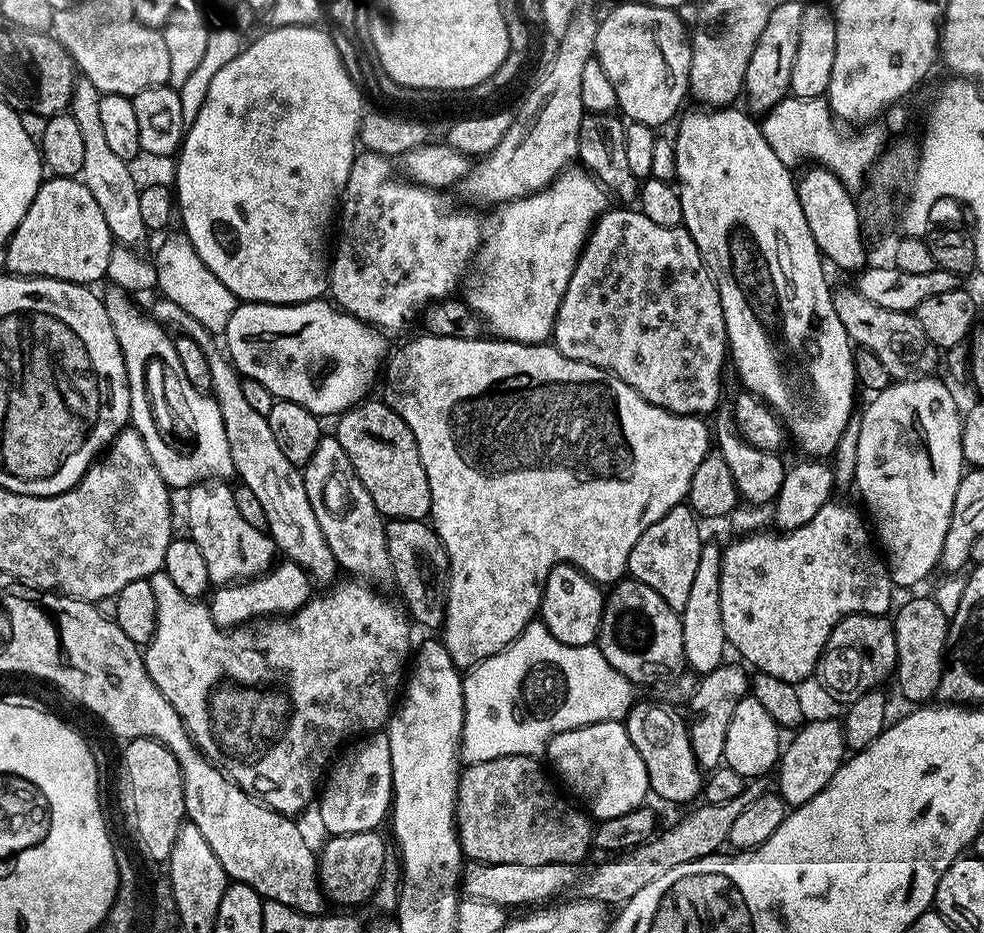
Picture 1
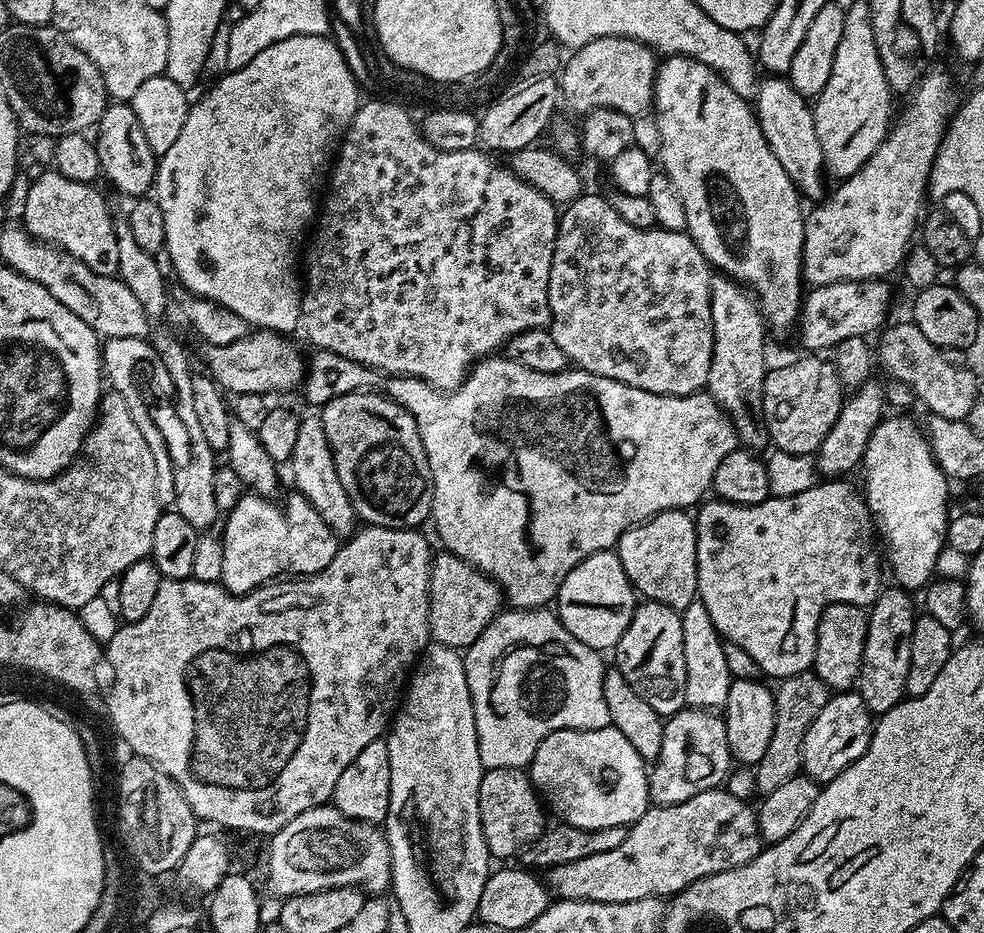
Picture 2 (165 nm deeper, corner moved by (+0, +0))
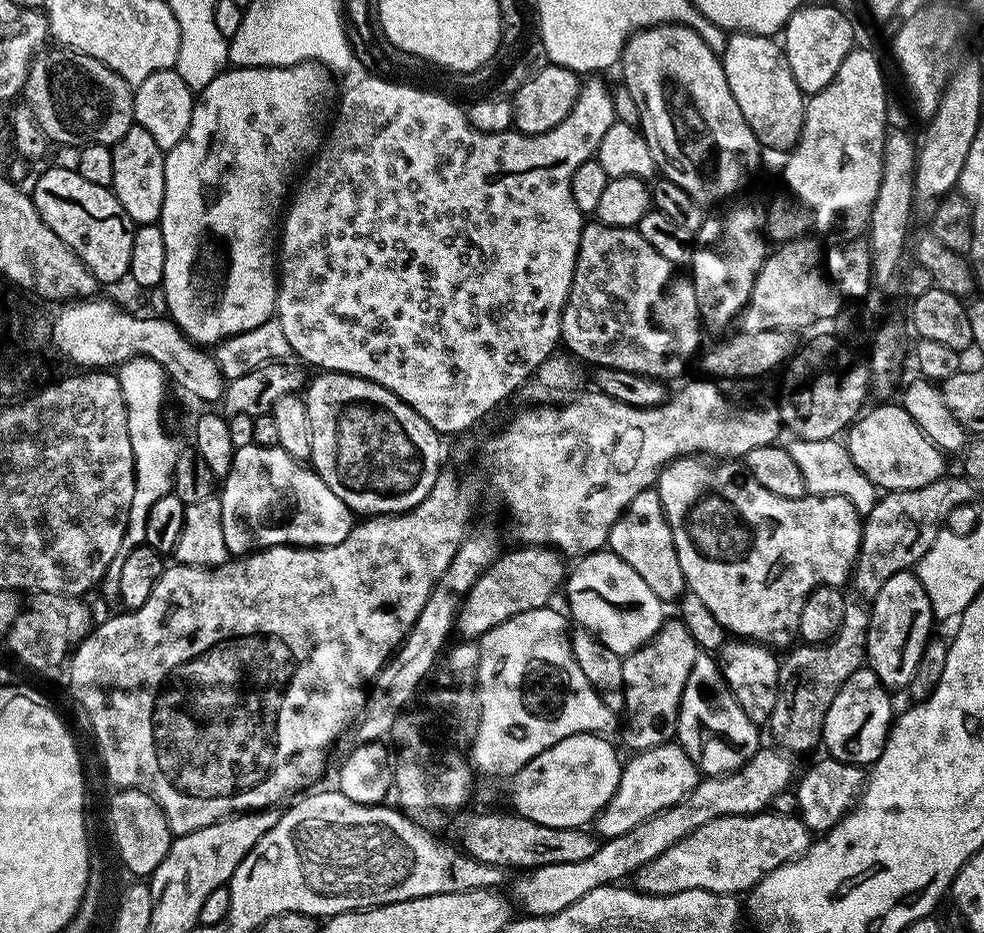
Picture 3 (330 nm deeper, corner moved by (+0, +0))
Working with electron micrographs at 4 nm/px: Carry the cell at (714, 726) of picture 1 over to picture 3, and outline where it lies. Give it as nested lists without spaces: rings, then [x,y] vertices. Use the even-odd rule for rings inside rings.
[[[676,742],[656,746],[629,757],[620,770],[619,790],[614,798],[610,798],[610,802],[606,802],[594,821],[595,835],[604,840],[618,838],[618,834],[626,834],[626,830],[634,830],[634,826],[665,812],[683,796],[690,794],[690,790],[694,790],[702,779],[701,772],[696,769],[686,750]]]

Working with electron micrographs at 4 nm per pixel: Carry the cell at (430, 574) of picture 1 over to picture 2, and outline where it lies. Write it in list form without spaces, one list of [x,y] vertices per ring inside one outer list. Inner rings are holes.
[[[440,550],[433,555],[428,587],[428,635],[435,643],[467,650],[471,644],[478,642],[501,608],[502,593],[495,580],[488,579],[453,552]]]

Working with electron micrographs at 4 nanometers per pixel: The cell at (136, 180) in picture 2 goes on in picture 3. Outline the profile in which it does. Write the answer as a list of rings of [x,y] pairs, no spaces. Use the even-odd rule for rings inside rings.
[[[138,126],[126,130],[117,144],[111,145],[114,158],[114,182],[112,193],[122,202],[122,210],[130,214],[133,225],[155,224],[162,214],[162,202],[166,190],[166,178],[164,177],[165,149],[154,142],[154,138],[148,131]]]

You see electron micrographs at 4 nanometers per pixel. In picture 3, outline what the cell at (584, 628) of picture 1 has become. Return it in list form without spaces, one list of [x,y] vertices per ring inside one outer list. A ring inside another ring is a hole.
[[[610,550],[591,552],[588,556],[579,557],[575,564],[576,569],[573,572],[571,569],[566,576],[569,608],[567,611],[571,619],[587,632],[593,632],[607,648],[614,650],[614,654],[621,658],[629,656],[642,645],[652,641],[666,619],[666,604],[658,598],[658,594],[654,594],[654,590],[650,590],[650,586],[646,586],[646,582],[642,582],[640,575],[634,574],[634,570],[630,570],[630,566],[626,566],[626,562],[622,562],[622,558],[618,558]]]

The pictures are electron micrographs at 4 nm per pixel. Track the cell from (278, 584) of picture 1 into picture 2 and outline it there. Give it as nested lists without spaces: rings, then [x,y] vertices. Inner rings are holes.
[[[244,494],[239,502],[232,507],[223,517],[224,534],[219,537],[222,548],[222,572],[219,583],[226,591],[234,596],[245,596],[263,584],[271,584],[272,581],[281,578],[303,578],[316,576],[330,562],[334,562],[334,554],[338,551],[341,541],[332,533],[330,526],[318,518],[318,510],[310,506],[307,498],[299,494],[285,502],[284,508],[272,504],[269,497],[255,494]]]

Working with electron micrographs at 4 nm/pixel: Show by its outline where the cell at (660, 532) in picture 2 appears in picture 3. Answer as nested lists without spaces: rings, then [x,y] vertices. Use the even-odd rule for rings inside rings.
[[[655,487],[642,490],[642,494],[636,495],[634,502],[626,506],[610,530],[607,547],[622,558],[622,562],[626,562],[634,574],[639,574],[642,582],[646,582],[646,586],[650,586],[660,600],[676,602],[684,595],[688,583],[674,550],[674,534],[670,534],[670,522],[666,522],[666,514],[662,510],[662,498]]]

